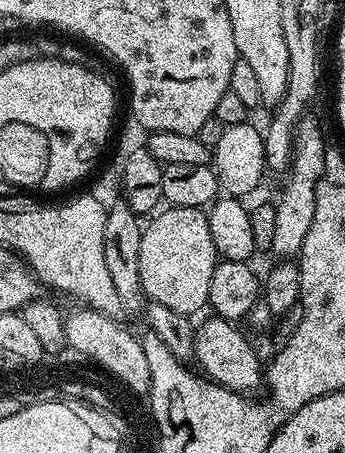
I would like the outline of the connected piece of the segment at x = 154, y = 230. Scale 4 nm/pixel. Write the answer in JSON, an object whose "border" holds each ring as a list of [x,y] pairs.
{"border":[[[169,207],[166,210],[166,213],[158,212],[152,218],[154,221],[144,226],[141,234],[141,292],[149,301],[158,301],[163,303],[163,307],[171,307],[171,311],[194,315],[208,306],[211,275],[219,260],[217,248],[211,239],[211,227],[205,209]]]}

